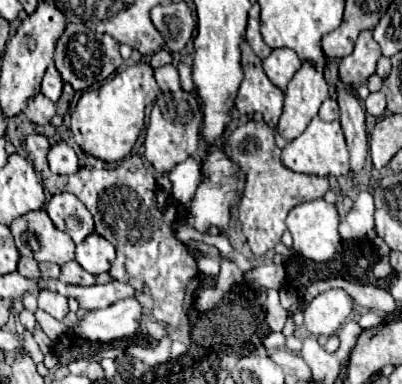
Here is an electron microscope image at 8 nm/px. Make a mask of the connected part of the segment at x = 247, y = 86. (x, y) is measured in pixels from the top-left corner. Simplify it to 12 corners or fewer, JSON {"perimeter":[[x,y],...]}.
{"perimeter":[[241,42],[239,114],[261,112],[277,122],[283,92],[265,76],[261,60]]}

